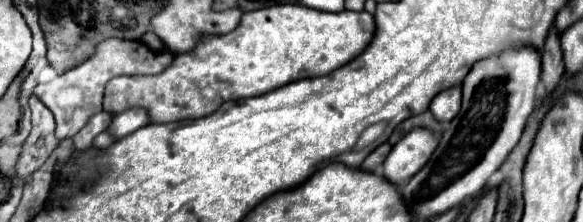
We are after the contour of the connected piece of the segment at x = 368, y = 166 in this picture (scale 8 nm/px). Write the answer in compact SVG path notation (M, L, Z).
M391 143L379 145L379 147L361 163L361 169L371 171L371 173L381 173L381 165L383 165L385 157L389 155L389 151L391 151Z

